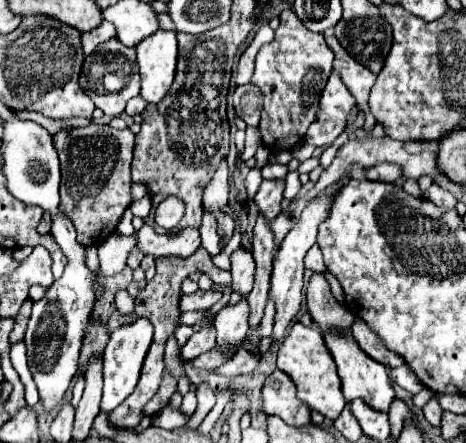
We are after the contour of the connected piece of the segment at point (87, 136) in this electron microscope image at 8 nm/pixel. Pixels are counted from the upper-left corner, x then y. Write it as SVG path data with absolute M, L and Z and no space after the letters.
M89 124L85 128L63 130L53 138L53 144L61 160L61 204L59 210L73 222L77 230L77 240L83 246L99 246L105 242L117 228L121 214L131 204L131 152L133 152L133 134L129 128L115 130L111 126Z

